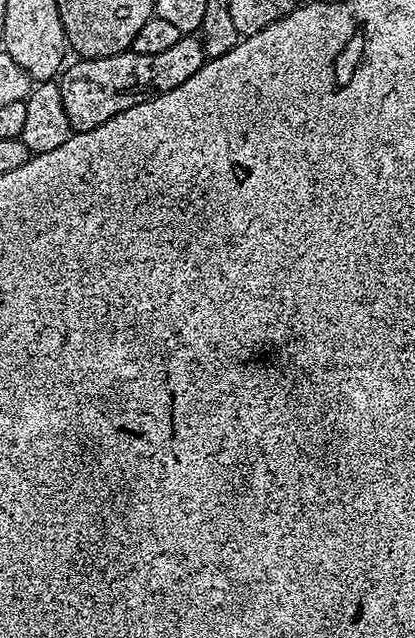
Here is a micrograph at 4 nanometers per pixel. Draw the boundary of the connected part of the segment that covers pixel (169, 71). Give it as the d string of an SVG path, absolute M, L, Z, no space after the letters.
M187 33L162 53L137 53L128 49L113 57L79 57L74 61L76 63L68 62L64 66L58 80L61 105L65 105L65 117L72 132L97 129L97 125L105 125L105 121L117 117L117 113L125 113L125 109L133 109L133 105L141 105L156 95L169 93L169 89L177 89L177 85L189 81L189 77L201 69L205 56L202 38Z

